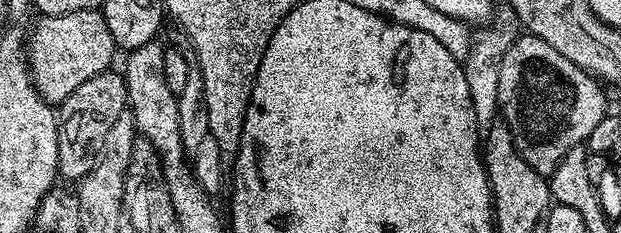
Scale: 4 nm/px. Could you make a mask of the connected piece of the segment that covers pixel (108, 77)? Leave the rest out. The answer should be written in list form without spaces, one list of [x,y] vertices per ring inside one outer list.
[[[112,68],[85,80],[81,88],[76,88],[65,101],[58,103],[59,119],[59,174],[78,180],[84,178],[99,158],[105,140],[105,132],[113,128],[117,116],[128,109],[127,89],[122,73]]]

